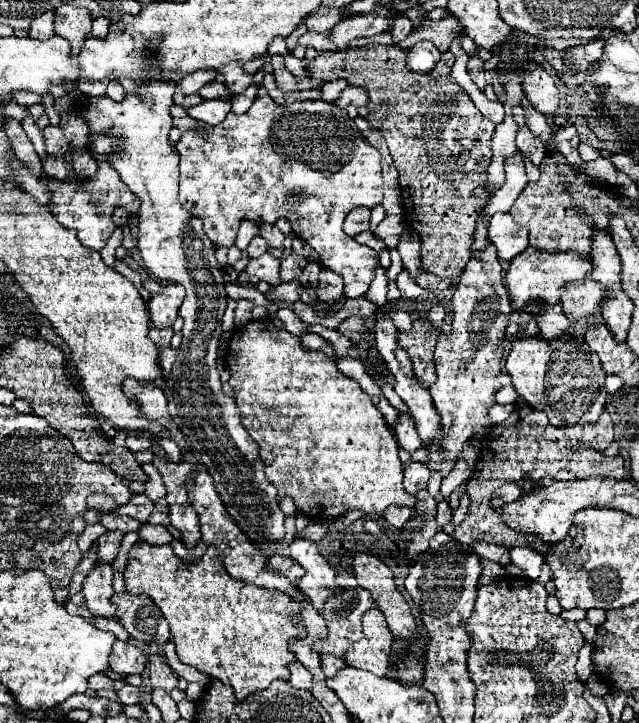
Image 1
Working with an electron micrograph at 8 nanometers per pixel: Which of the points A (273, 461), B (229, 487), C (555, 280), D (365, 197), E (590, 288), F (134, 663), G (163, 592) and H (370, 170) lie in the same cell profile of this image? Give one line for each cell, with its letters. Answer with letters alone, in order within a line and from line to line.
A
B
C
D H
E
F
G

